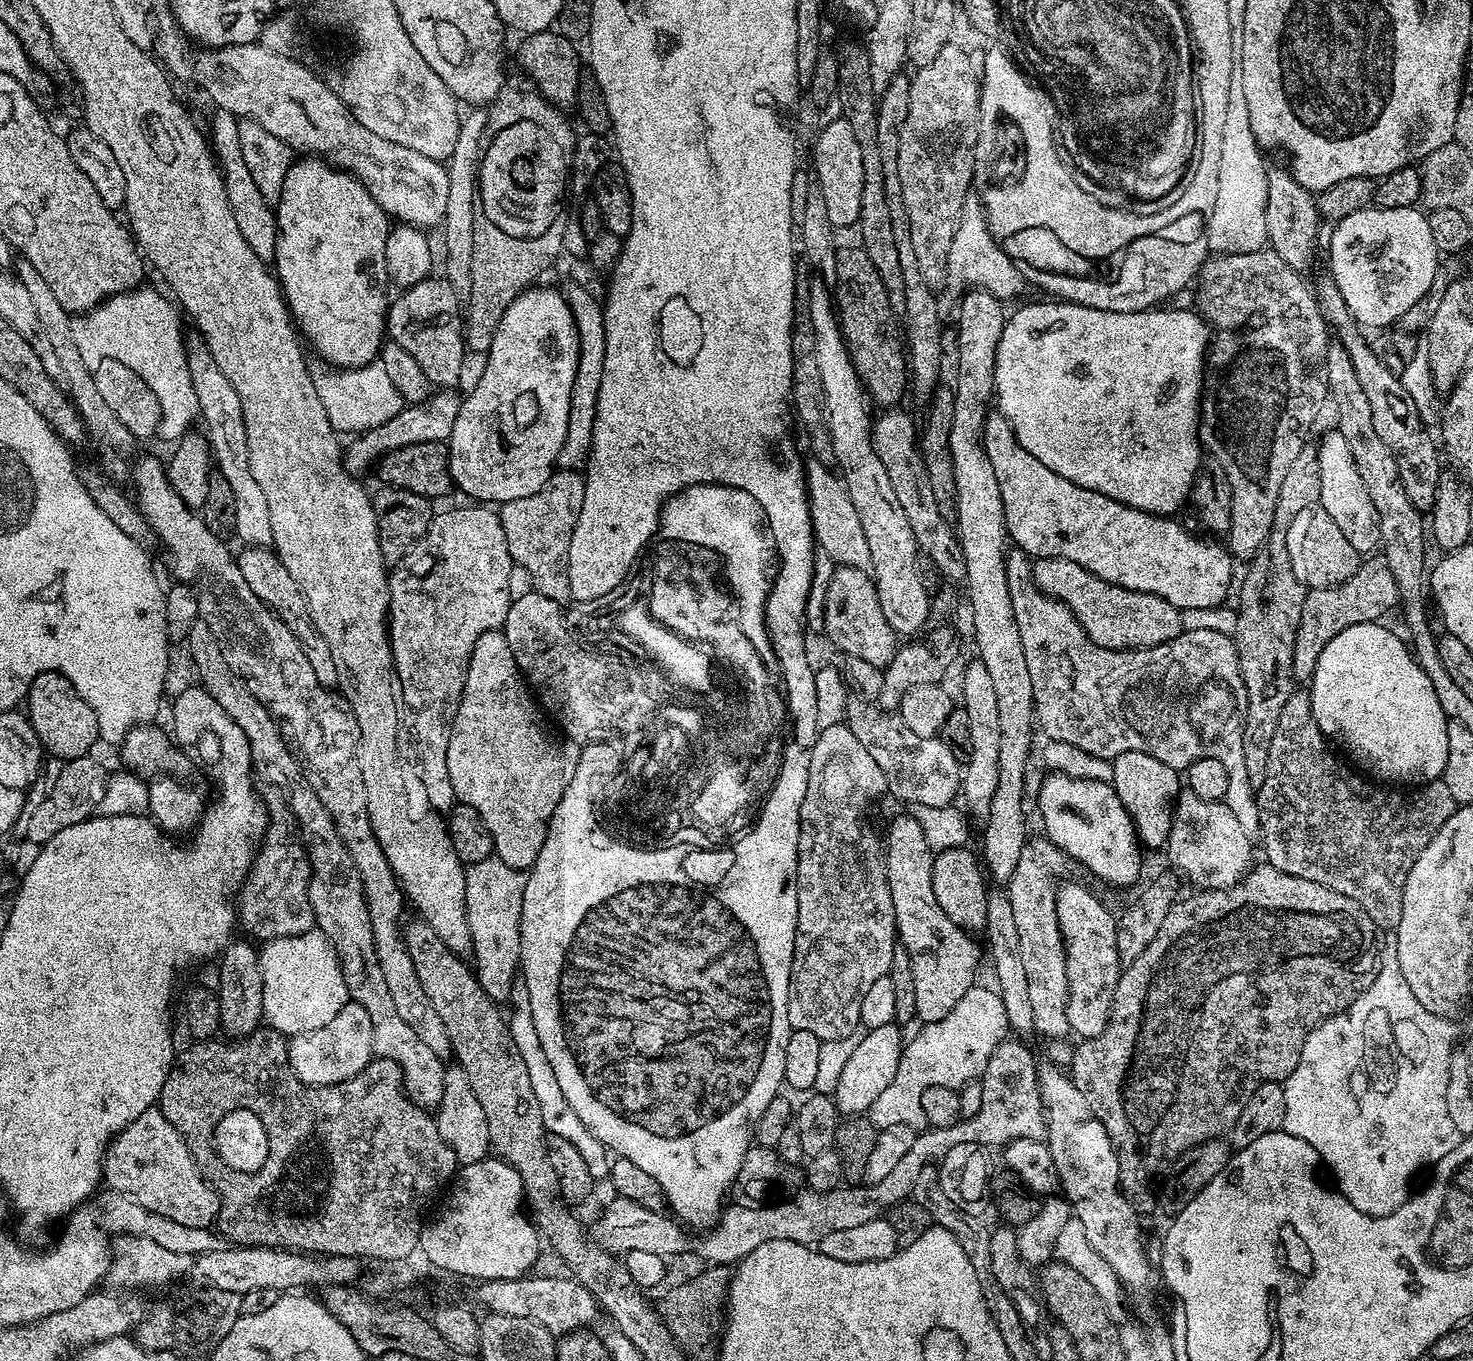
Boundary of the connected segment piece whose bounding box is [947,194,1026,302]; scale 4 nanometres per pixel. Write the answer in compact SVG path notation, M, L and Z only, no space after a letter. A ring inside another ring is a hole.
M970 194L962 206L960 221L954 234L954 242L950 242L950 254L948 255L948 279L949 285L960 288L959 290L983 290L994 294L1001 302L1009 302L1015 296L1020 296L1026 289L1026 281L1022 270L1002 250L1002 246L988 228L988 219L984 216L984 205L980 203L979 195Z

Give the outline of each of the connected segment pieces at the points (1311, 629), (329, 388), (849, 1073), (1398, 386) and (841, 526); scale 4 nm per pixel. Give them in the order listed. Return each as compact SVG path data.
M1380 554L1369 555L1361 563L1360 569L1338 586L1309 588L1306 602L1302 602L1302 618L1298 622L1298 634L1294 638L1293 677L1297 681L1311 681L1314 666L1318 664L1318 654L1322 654L1330 638L1338 638L1342 630L1355 624L1375 624L1383 621L1383 616L1392 607L1397 607L1399 598L1394 574L1390 574L1390 566Z
M312 358L308 360L308 373L314 382L314 390L318 390L318 398L322 398L322 406L326 406L330 414L340 412L339 427L344 427L351 434L368 432L382 426L382 422L390 422L390 418L406 406L398 394L398 386L394 386L386 375L386 366L379 362L363 364L361 368L337 370L319 358Z
M896 1023L878 1026L865 1031L861 1045L854 1050L838 1078L838 1086L832 1093L836 1108L841 1115L863 1115L878 1100L886 1087L893 1084L894 1075L898 1072L901 1061L904 1037L901 1027Z
M1323 271L1317 274L1316 284L1314 283L1318 310L1329 329L1334 330L1335 339L1344 347L1346 354L1350 354L1350 362L1354 362L1354 374L1358 374L1358 382L1361 384L1362 391L1366 394L1366 399L1370 405L1370 419L1374 422L1374 431L1378 434L1378 438L1382 438L1382 443L1388 447L1390 454L1394 454L1394 462L1398 462L1398 478L1402 478L1402 486L1406 489L1410 502L1414 502L1414 506L1422 514L1431 513L1442 475L1442 469L1440 469L1440 460L1442 464L1441 449L1438 447L1434 436L1434 441L1432 441L1432 436L1428 433L1431 431L1419 417L1418 407L1414 406L1413 399L1410 398L1409 394L1406 394L1406 389L1402 386L1399 375L1392 373L1382 358L1374 354L1369 337L1363 336L1365 333L1362 331L1361 325L1357 324L1354 314L1350 314L1350 306L1346 306L1346 298L1342 298L1342 290L1338 290L1338 282L1334 282L1331 271Z
M809 459L806 464L806 491L808 493L808 509L812 515L812 535L819 548L826 550L837 565L845 568L871 569L870 546L866 543L866 533L862 531L858 510L854 510L854 502L850 502L850 494L846 490L843 479L829 465Z

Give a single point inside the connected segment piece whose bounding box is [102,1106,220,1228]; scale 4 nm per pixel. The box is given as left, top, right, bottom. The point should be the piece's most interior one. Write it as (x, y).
(147, 1161)

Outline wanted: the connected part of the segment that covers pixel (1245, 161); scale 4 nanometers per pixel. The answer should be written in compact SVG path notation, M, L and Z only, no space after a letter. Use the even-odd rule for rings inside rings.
M1239 66L1230 74L1230 102L1226 106L1226 122L1222 129L1222 164L1214 173L1218 186L1218 199L1214 202L1212 216L1208 219L1208 247L1213 253L1257 252L1268 244L1266 234L1266 196L1268 194L1269 169L1264 168L1264 156L1260 143L1250 130L1250 114L1246 111L1246 98L1242 94L1242 70Z

